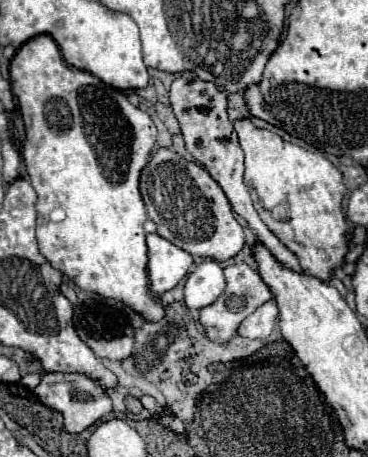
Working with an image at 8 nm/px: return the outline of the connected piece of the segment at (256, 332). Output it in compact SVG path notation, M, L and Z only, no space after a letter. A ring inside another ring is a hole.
M275 300L263 304L261 308L257 308L253 314L249 314L241 324L237 334L245 336L245 338L267 338L273 330L277 318L277 304Z

